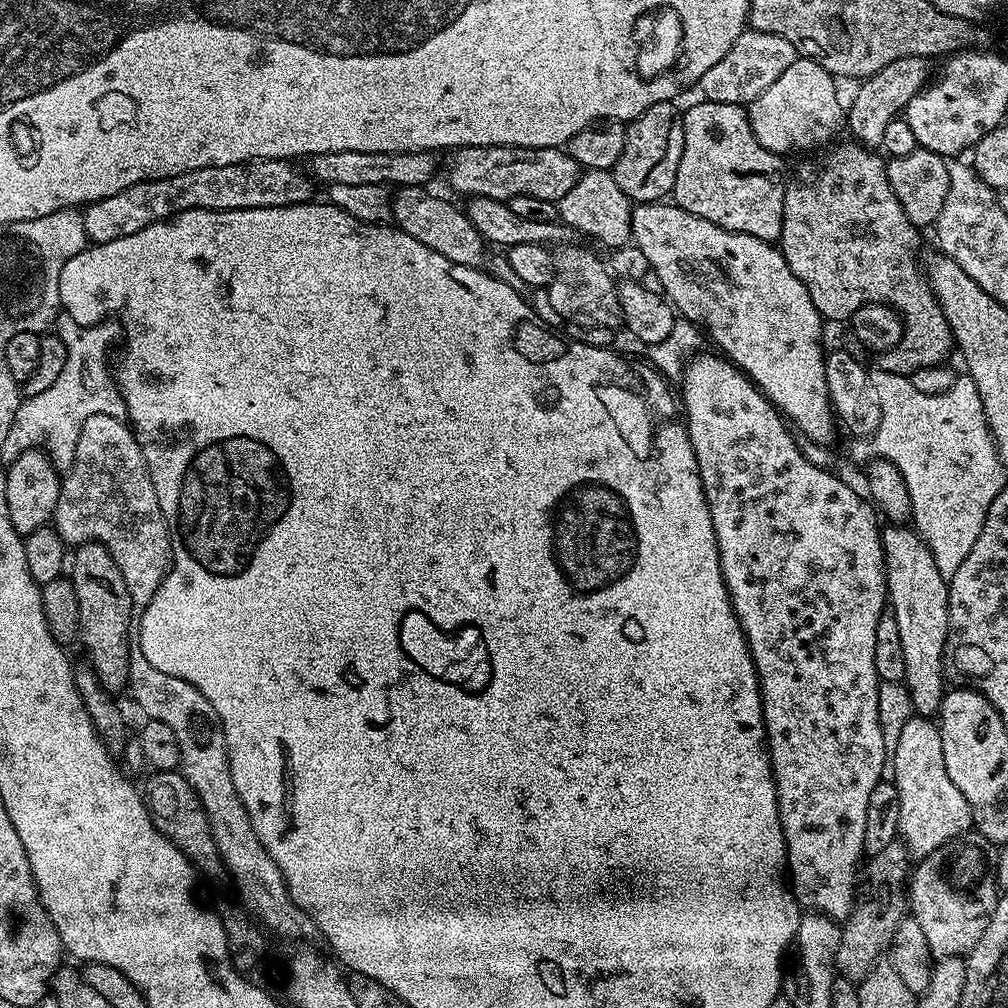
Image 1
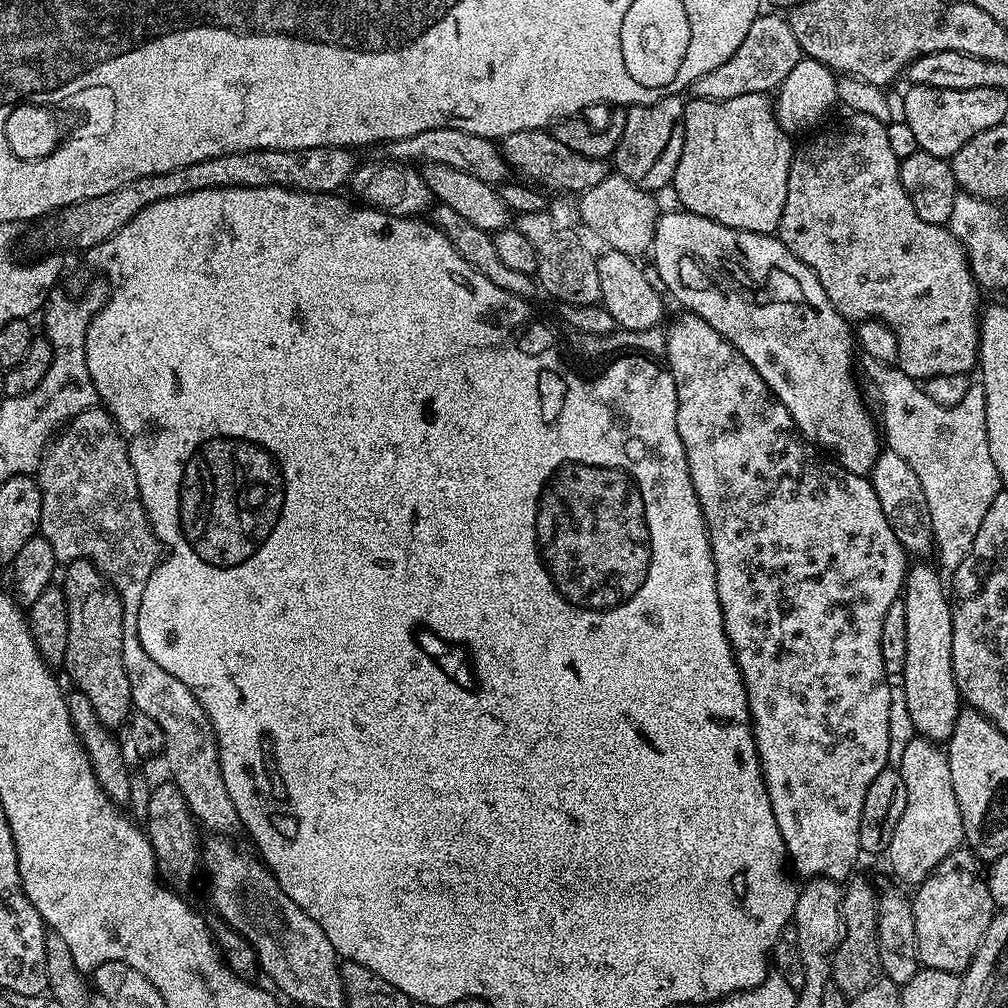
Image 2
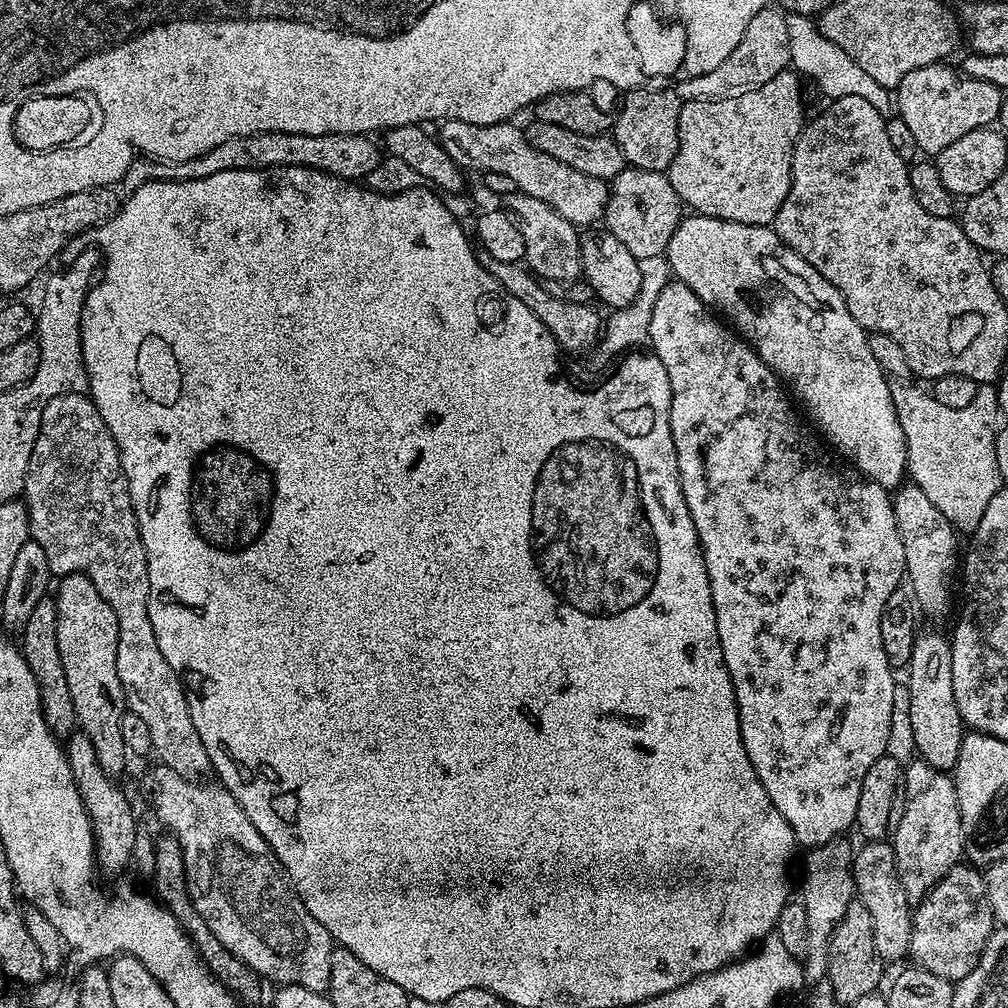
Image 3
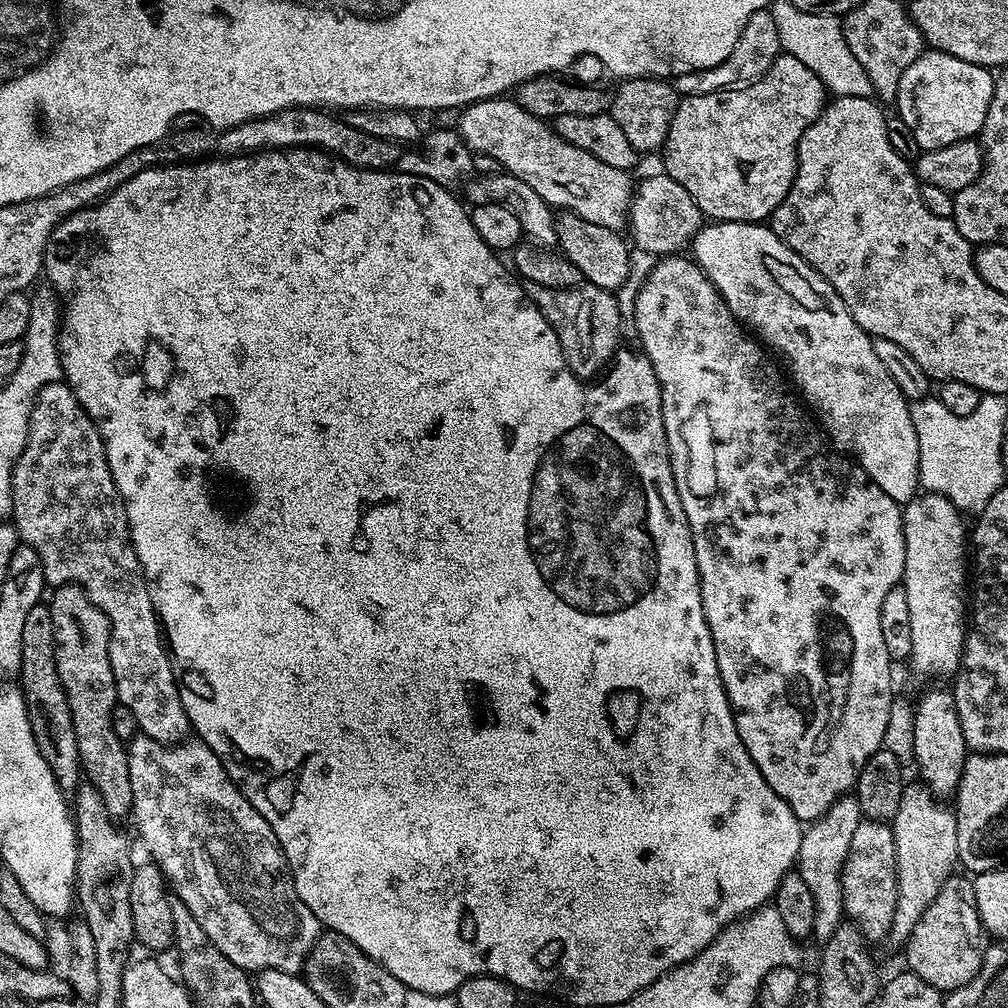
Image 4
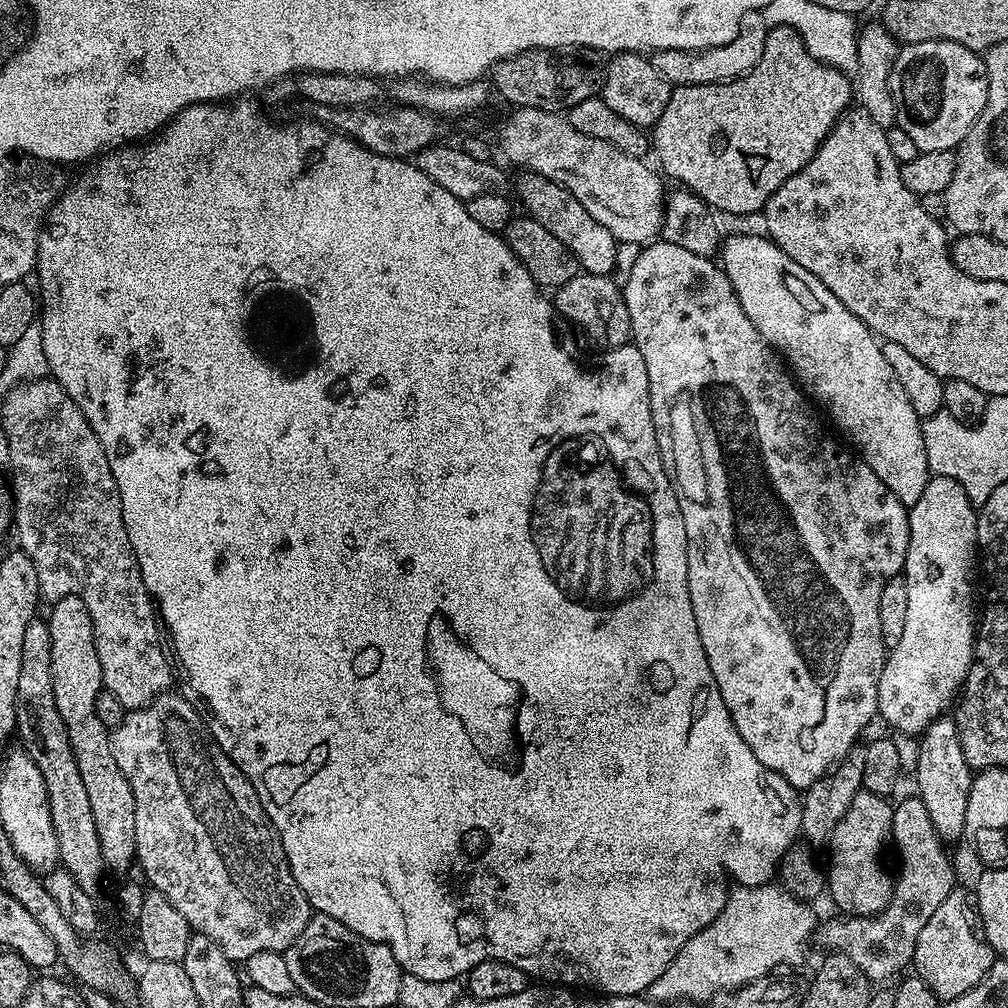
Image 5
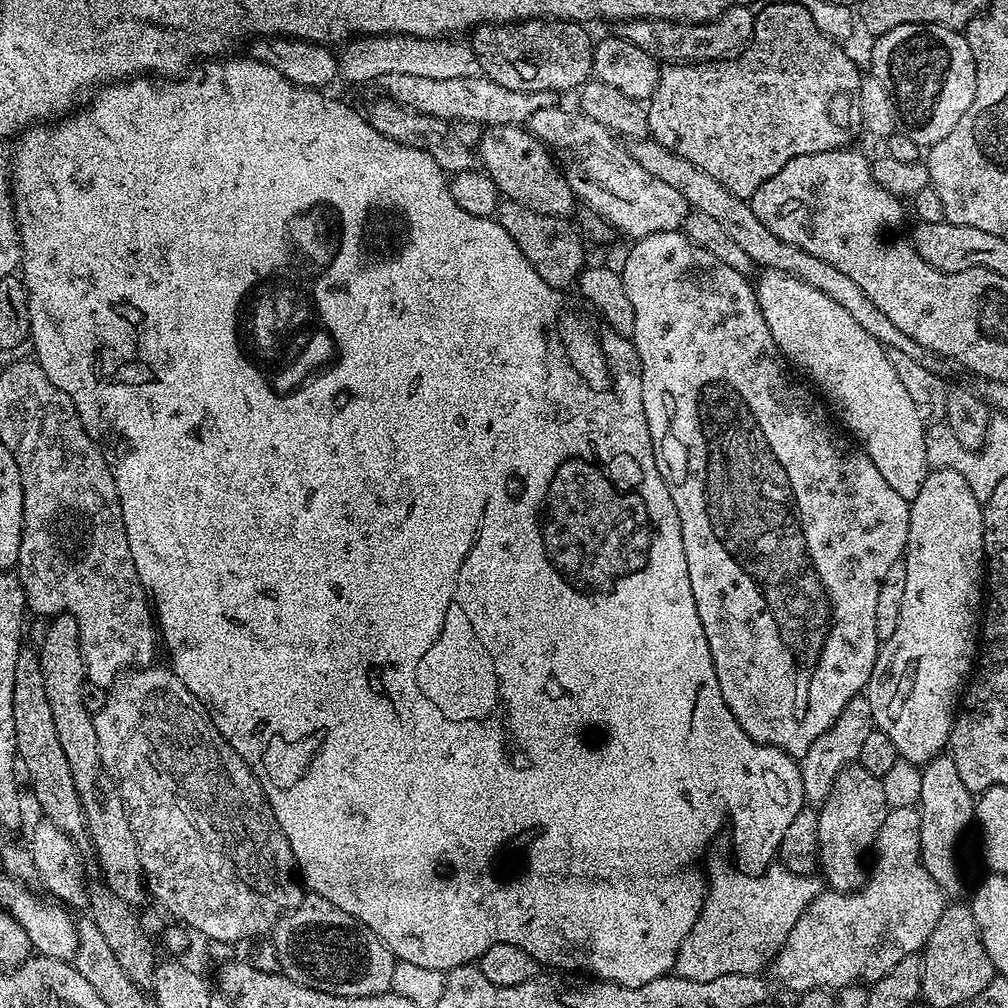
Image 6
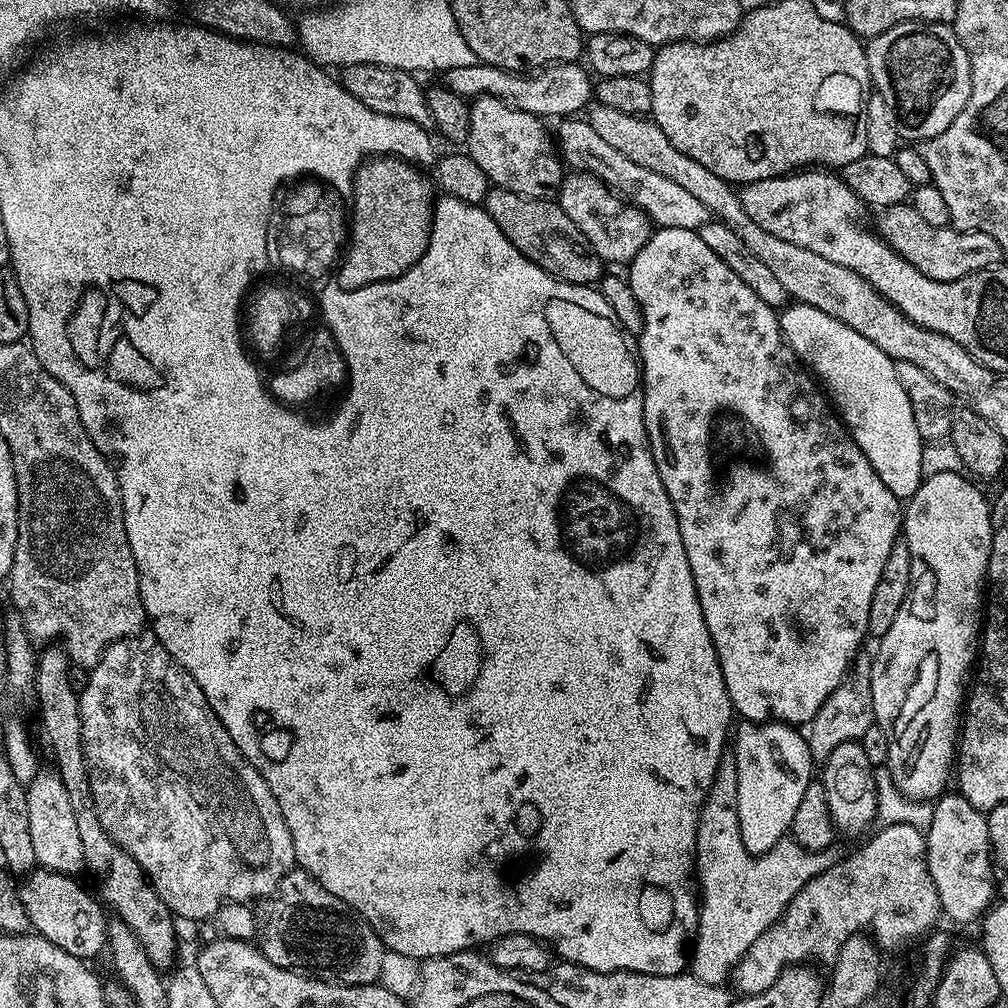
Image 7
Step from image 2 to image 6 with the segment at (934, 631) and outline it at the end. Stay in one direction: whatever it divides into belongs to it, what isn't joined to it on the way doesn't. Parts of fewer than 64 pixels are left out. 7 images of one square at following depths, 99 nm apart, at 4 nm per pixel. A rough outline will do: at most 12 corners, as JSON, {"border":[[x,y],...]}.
{"border":[[951,755],[922,768],[922,862],[945,897],[960,892],[956,851],[974,794]]}

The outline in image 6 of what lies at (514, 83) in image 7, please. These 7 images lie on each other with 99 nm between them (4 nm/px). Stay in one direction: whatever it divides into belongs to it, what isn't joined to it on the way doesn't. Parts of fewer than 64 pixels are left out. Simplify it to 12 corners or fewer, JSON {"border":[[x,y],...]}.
{"border":[[483,74],[383,81],[438,120],[527,125],[554,92],[506,90]]}

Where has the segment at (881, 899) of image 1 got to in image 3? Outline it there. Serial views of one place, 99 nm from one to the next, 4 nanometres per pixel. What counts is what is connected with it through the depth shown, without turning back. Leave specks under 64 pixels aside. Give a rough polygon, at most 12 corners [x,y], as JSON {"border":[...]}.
{"border":[[858,899],[828,943],[836,1003],[877,991],[882,961]]}

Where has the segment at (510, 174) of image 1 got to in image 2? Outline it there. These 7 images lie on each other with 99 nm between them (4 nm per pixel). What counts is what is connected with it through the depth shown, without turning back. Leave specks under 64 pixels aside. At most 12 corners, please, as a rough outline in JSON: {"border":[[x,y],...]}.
{"border":[[543,128],[505,136],[504,161],[529,181],[583,194],[604,160]]}

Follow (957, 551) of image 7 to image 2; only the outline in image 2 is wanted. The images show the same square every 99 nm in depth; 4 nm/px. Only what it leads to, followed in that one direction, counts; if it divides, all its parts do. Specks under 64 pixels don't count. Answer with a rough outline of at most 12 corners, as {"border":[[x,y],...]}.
{"border":[[881,451],[870,479],[909,553],[934,545],[926,494],[906,458]]}

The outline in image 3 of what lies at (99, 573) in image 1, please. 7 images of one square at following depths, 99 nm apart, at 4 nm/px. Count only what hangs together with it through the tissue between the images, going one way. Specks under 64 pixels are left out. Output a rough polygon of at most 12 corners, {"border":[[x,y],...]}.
{"border":[[83,572],[59,577],[58,654],[102,770],[130,761],[118,618]]}

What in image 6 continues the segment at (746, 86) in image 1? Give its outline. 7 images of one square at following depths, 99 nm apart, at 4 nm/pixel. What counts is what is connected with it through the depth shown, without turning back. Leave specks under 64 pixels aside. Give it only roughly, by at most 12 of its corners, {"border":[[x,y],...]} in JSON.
{"border":[[750,8],[707,24],[625,20],[660,62],[723,60],[752,39]]}

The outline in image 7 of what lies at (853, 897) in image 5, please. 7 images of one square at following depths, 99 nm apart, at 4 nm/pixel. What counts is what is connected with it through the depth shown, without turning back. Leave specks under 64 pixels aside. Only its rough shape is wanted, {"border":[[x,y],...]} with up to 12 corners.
{"border":[[859,742],[822,762],[837,833],[876,820],[877,773]]}

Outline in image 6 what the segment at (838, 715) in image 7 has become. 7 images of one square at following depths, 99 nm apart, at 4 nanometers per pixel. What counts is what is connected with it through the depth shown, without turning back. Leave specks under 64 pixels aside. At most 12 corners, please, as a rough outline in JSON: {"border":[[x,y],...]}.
{"border":[[867,695],[799,757],[809,805],[823,804],[840,771],[859,761],[873,730]]}

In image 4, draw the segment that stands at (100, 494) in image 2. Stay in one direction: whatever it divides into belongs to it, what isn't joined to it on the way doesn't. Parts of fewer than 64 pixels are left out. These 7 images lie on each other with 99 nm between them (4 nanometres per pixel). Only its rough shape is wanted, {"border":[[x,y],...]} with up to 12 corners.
{"border":[[34,402],[10,520],[45,585],[112,631],[116,699],[189,739],[181,685],[96,424]]}

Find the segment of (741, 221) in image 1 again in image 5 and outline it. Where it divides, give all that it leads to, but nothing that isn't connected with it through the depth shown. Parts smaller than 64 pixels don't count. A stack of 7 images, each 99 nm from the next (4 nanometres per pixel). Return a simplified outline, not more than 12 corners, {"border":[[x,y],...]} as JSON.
{"border":[[769,27],[751,72],[673,87],[665,177],[759,213],[853,103],[849,77]]}

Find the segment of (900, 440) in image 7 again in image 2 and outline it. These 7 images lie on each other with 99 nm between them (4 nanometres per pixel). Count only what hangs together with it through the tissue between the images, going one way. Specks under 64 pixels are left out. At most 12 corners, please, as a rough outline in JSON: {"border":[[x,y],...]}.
{"border":[[657,219],[661,285],[868,476],[853,325],[775,235]]}

